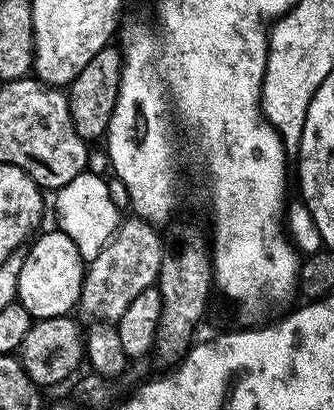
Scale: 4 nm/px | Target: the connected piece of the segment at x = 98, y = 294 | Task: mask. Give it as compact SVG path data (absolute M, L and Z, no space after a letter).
M123 219L114 239L96 254L94 260L89 261L82 277L81 311L99 312L103 321L117 322L128 310L132 298L146 288L155 287L162 261L164 243L157 236L155 225L141 219Z

